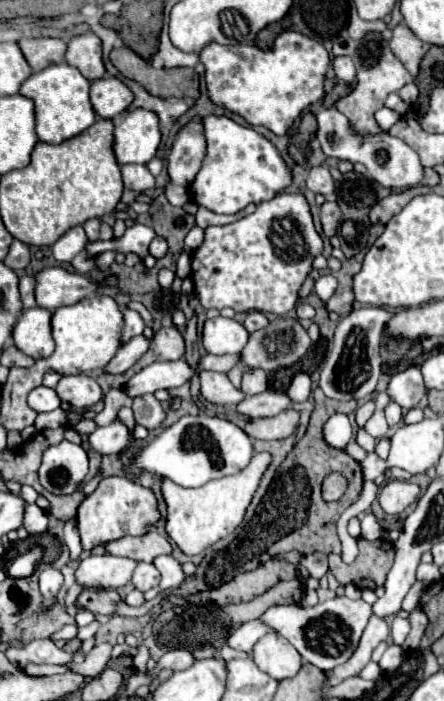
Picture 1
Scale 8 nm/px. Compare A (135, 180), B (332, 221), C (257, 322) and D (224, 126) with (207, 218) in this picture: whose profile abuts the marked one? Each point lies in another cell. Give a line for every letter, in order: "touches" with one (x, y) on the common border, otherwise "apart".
A: apart
B: apart
C: apart
D: touches (226, 213)

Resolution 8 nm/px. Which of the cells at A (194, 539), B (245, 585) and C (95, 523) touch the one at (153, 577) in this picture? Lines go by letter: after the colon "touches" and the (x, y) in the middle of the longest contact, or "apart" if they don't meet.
A: apart
B: apart
C: apart

